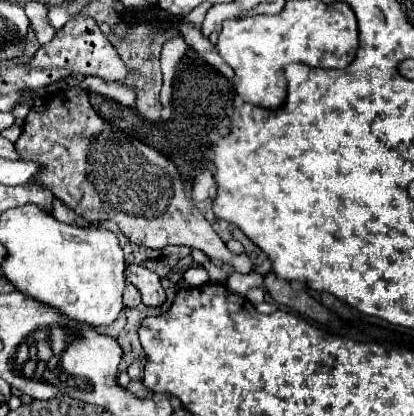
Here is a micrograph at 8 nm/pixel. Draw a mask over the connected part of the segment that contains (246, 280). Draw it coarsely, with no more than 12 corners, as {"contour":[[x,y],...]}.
{"contour":[[233,272],[228,289],[246,297],[252,287],[263,287],[264,276],[257,272]]}

